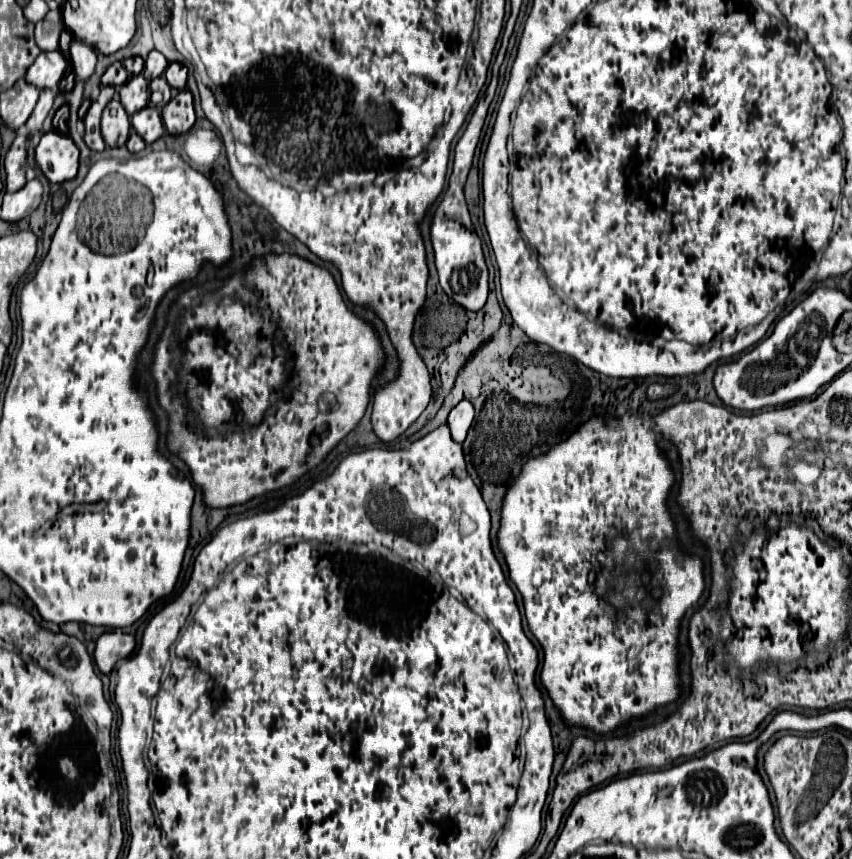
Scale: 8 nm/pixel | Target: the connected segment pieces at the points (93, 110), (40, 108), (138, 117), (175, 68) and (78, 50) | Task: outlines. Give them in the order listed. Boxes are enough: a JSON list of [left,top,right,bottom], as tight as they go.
[[85,86,113,150],[27,88,55,136],[131,108,165,142],[165,62,187,90],[69,38,97,80]]

